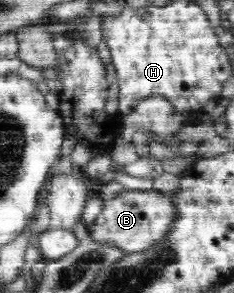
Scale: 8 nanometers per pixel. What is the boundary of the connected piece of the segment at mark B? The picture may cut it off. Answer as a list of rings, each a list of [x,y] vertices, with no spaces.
[[[153,189],[125,190],[116,198],[105,201],[101,214],[98,214],[98,217],[88,225],[89,234],[93,241],[119,247],[127,255],[140,253],[167,236],[167,232],[171,230],[177,218],[175,208],[176,203],[170,193]]]

